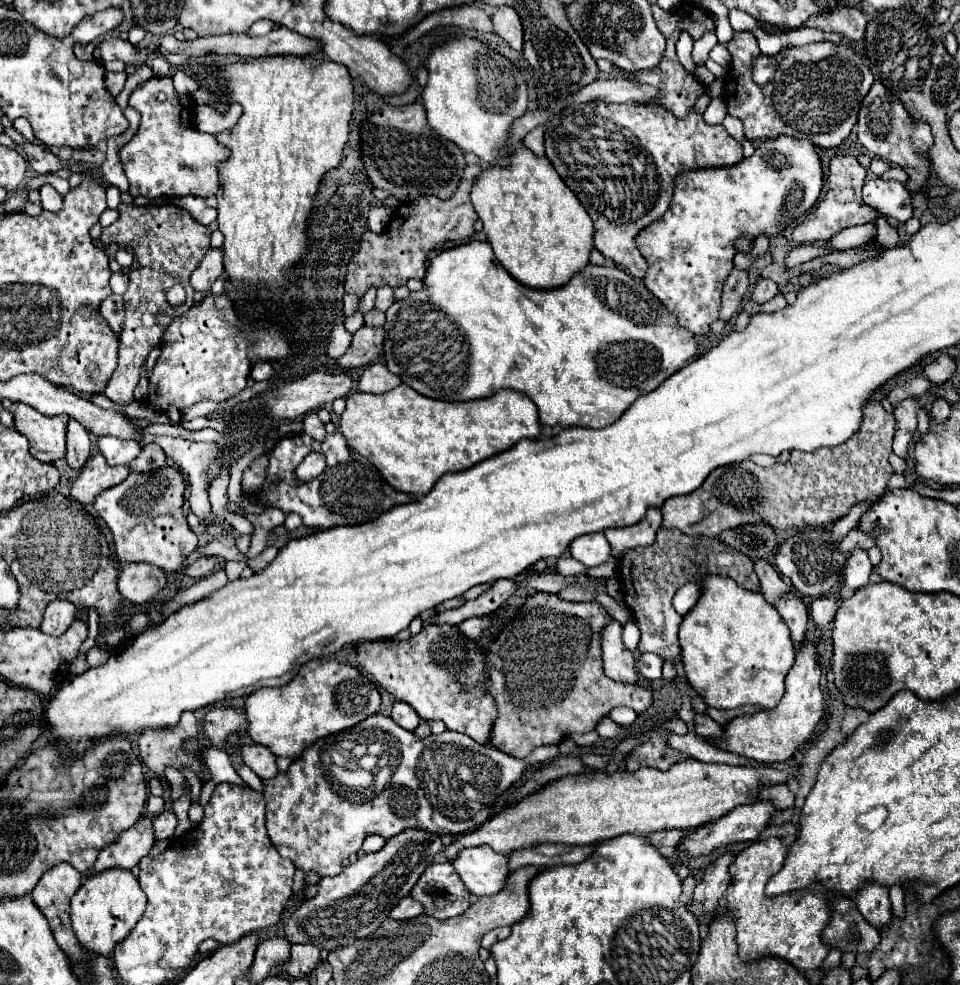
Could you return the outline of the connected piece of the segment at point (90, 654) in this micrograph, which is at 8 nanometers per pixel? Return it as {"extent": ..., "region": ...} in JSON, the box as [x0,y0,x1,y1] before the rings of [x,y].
{"extent":[87,647,109,667],"region":[[[93,647],[93,649],[87,651],[87,663],[89,663],[89,667],[105,665],[107,659],[109,659],[109,653],[103,651],[103,649],[99,649],[99,647]]]}

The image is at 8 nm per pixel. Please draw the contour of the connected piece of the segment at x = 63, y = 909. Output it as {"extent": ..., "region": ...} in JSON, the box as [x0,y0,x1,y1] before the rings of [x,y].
{"extent":[31,863,85,961],"region":[[[61,863],[61,865],[55,865],[53,869],[49,869],[49,873],[45,873],[45,875],[41,877],[41,881],[37,883],[37,887],[35,887],[33,893],[31,893],[33,903],[41,909],[41,913],[43,913],[45,919],[49,921],[49,927],[51,927],[51,931],[53,931],[55,941],[59,943],[59,947],[61,947],[63,951],[67,951],[67,953],[71,955],[73,961],[85,959],[85,955],[83,955],[83,951],[81,951],[81,947],[79,947],[79,941],[77,941],[77,937],[75,937],[75,933],[73,933],[71,919],[69,919],[69,917],[71,917],[71,913],[69,913],[69,901],[71,901],[73,893],[79,889],[79,885],[81,885],[81,873],[77,873],[77,869],[73,869],[73,865]]]}

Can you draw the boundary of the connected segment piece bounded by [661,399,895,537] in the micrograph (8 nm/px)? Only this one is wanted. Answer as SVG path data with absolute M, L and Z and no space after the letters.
M869 399L863 405L861 429L837 447L821 447L817 451L791 451L787 463L759 467L745 459L717 467L705 483L681 497L671 497L663 503L663 527L679 529L687 535L717 537L727 529L765 523L771 529L789 531L801 527L829 529L845 517L853 505L877 501L887 491L893 467L887 457L895 435L895 419L879 401Z

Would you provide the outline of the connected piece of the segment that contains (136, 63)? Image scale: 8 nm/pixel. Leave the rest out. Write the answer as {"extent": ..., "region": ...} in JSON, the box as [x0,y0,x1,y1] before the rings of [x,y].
{"extent":[95,37,149,69],"region":[[[111,37],[105,39],[95,53],[95,59],[99,61],[123,61],[127,65],[133,65],[135,69],[139,69],[143,63],[147,63],[149,53],[145,49],[137,49],[135,45],[131,45],[129,41],[123,41],[119,37]]]}

